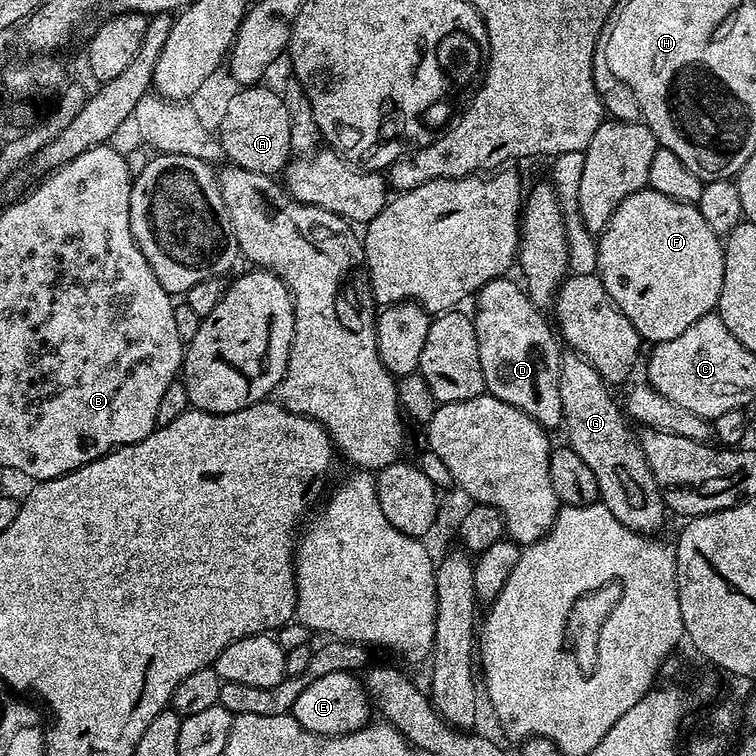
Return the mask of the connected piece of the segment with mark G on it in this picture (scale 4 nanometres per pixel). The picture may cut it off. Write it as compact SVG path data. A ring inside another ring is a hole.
M565 351L560 358L558 390L564 411L563 423L566 428L568 424L567 447L576 451L578 458L594 470L600 487L599 503L604 504L622 526L645 534L659 533L656 531L663 526L666 513L660 487L640 448L637 433L628 429L629 421L621 405L612 401L609 385L600 377L599 370L579 352Z

